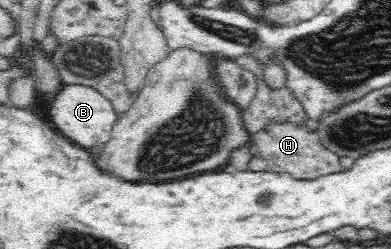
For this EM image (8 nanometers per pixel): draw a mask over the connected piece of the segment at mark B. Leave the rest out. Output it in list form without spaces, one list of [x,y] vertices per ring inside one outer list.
[[[63,84],[48,105],[48,117],[54,127],[68,141],[82,146],[98,147],[109,140],[112,125],[117,118],[113,104],[110,103],[98,90],[84,84]]]

